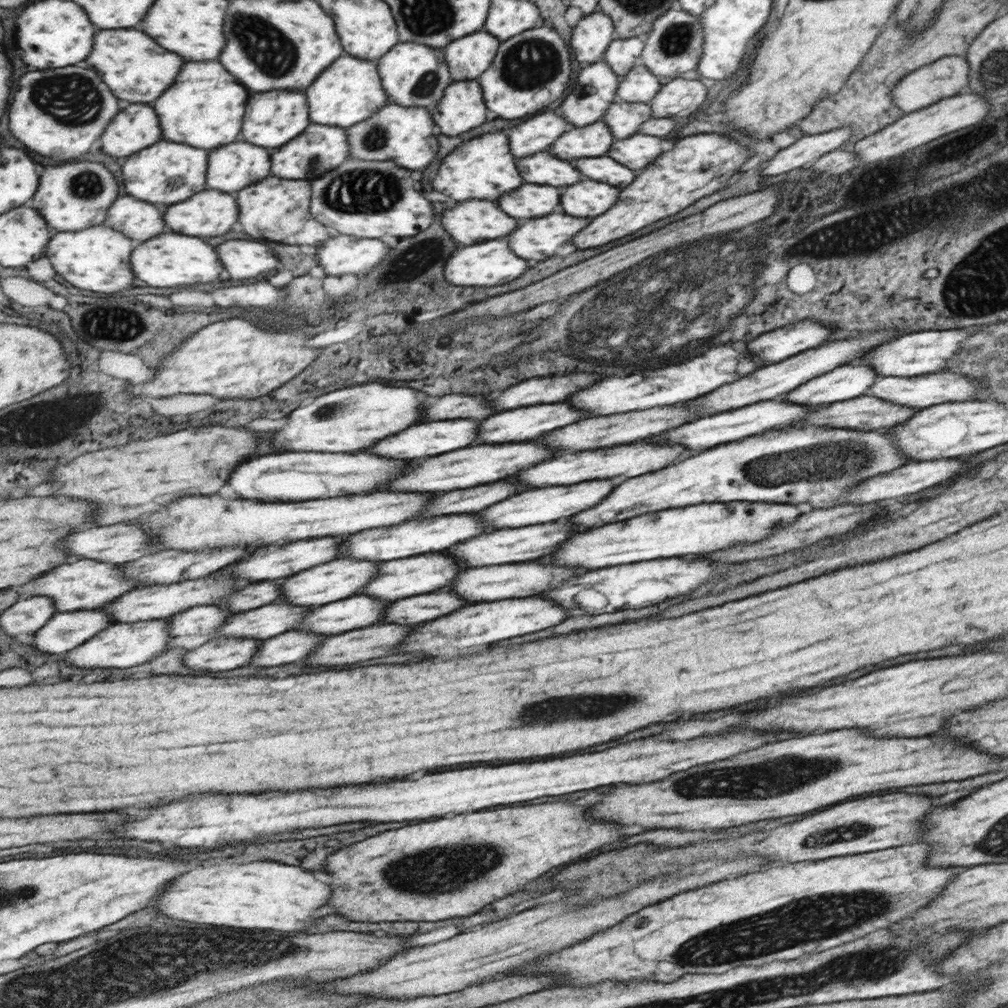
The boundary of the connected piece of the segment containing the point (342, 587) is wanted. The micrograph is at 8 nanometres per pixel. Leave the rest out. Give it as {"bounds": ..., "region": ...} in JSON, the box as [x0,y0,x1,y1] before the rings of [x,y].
{"bounds":[282,560,378,606],"region":[[[334,560],[330,564],[322,564],[318,568],[306,570],[302,572],[302,576],[290,576],[286,578],[286,586],[282,584],[282,588],[286,588],[286,600],[298,606],[324,606],[330,602],[338,602],[338,600],[346,600],[350,596],[354,596],[366,582],[372,580],[372,574],[376,572],[378,564],[374,562],[358,562],[358,560]]]}

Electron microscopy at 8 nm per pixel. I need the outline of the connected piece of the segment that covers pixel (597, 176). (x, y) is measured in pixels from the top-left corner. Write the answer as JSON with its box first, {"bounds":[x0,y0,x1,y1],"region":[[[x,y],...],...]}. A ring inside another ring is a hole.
{"bounds":[572,156,636,186],"region":[[[608,156],[582,158],[582,160],[574,160],[572,164],[578,164],[578,170],[586,178],[590,178],[590,180],[602,180],[602,182],[614,184],[614,186],[628,186],[636,178],[636,174],[630,168],[618,164],[616,160],[612,160]]]}

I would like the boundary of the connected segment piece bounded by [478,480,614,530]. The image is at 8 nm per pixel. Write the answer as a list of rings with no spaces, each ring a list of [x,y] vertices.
[[[590,480],[574,486],[554,486],[554,488],[542,488],[542,490],[530,490],[522,492],[516,496],[510,496],[498,504],[492,504],[488,510],[478,512],[478,516],[490,524],[490,528],[500,530],[500,528],[520,528],[520,526],[530,526],[530,524],[542,524],[542,522],[552,522],[558,518],[572,516],[580,510],[586,510],[594,504],[598,504],[602,498],[612,494],[614,484],[608,480]]]

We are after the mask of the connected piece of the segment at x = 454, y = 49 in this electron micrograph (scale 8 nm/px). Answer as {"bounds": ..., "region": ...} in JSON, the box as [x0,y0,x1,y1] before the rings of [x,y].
{"bounds":[444,32,498,80],"region":[[[476,32],[462,40],[454,40],[444,48],[452,80],[474,80],[482,76],[482,72],[486,72],[492,64],[498,46],[498,38],[488,32]]]}

